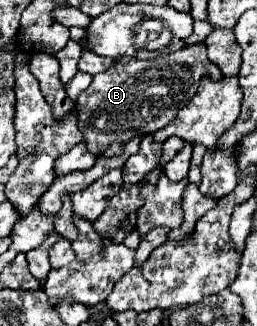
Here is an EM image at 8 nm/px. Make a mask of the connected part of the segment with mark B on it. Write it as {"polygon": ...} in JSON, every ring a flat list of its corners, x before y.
{"polygon":[[203,43,187,45,177,53,161,53,155,59,135,59,135,57,119,57,111,63,111,67,105,73,99,73,93,77,91,85,79,95,75,103,75,111,79,113,79,129,83,133,83,139,87,141,87,149,91,153,99,155,107,151,113,143,127,143,131,137,141,133,153,133,155,129,161,129,169,125,177,111,183,109,189,99,195,95,201,77,211,77,213,81,219,81,223,77,221,69,207,59,207,49]]}

